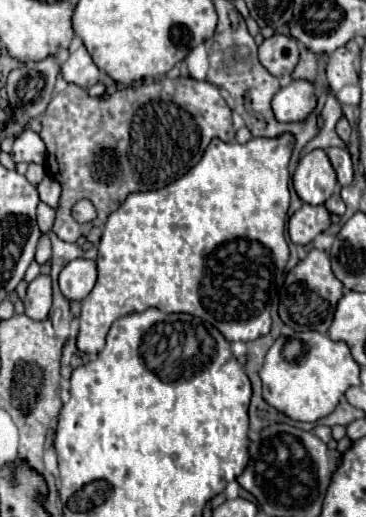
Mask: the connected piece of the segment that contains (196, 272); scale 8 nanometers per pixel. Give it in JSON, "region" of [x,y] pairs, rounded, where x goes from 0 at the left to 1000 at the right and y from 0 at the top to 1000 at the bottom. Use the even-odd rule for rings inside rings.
{"region":[[[768,261],[762,269],[686,269],[675,273],[669,280],[653,280],[648,273],[631,273],[631,277],[609,277],[604,269],[582,269],[555,300],[555,308],[527,323],[516,327],[495,346],[484,346],[478,354],[445,362],[445,366],[429,366],[429,369],[402,369],[402,373],[358,373],[342,393],[309,408],[281,439],[281,455],[276,455],[276,466],[270,466],[270,493],[265,493],[265,547],[254,555],[254,563],[238,571],[238,578],[221,582],[221,609],[216,609],[216,621],[221,621],[221,632],[216,632],[216,648],[210,648],[210,675],[227,679],[227,683],[243,683],[243,687],[265,687],[281,671],[287,671],[287,652],[292,652],[292,640],[303,632],[303,625],[325,613],[342,613],[352,605],[380,605],[380,602],[396,602],[407,594],[429,594],[434,602],[445,605],[516,605],[516,609],[533,609],[566,625],[577,625],[582,632],[593,632],[609,652],[620,660],[697,660],[702,652],[719,652],[740,640],[740,574],[746,567],[757,563],[757,555],[768,555],[773,547],[773,524],[779,524],[779,513],[784,513],[784,501],[790,501],[790,474],[784,474],[784,462],[779,462],[779,427],[784,427],[784,404],[790,404],[790,304],[795,304],[795,288],[801,288],[801,269],[795,261]],[[664,466],[697,466],[713,474],[713,493],[708,501],[675,501],[675,489],[669,489],[669,478],[658,478]],[[637,470],[648,470],[648,482],[653,482],[653,493],[648,497],[631,497],[631,489],[620,485],[620,478],[631,478]],[[675,540],[686,544],[691,540],[691,555],[686,555],[686,571],[675,574],[658,574],[664,567],[664,547],[675,547]]]}

